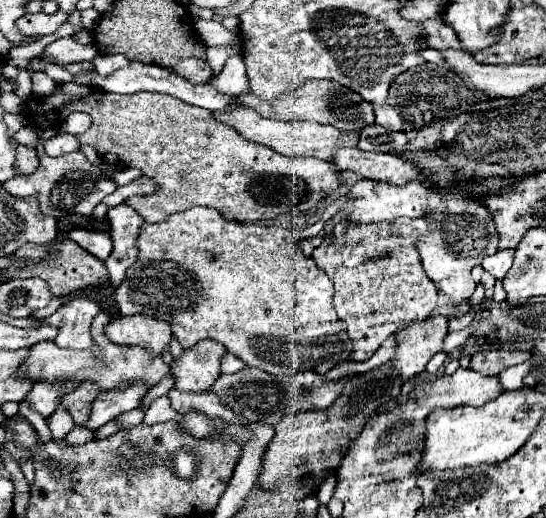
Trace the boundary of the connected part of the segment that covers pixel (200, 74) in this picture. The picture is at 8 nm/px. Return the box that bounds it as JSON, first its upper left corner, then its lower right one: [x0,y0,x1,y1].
[172,59,212,85]

